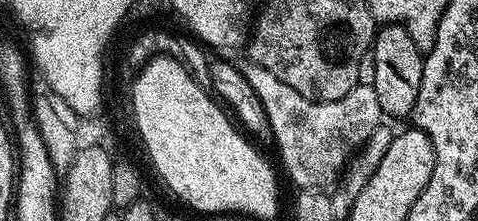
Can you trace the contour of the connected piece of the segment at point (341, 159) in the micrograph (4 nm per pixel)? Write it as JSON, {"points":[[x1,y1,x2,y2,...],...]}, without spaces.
{"points":[[250,59,241,60,238,64,239,70,246,78,246,82,254,86,254,94,258,94,262,107,266,109,266,118,270,118,272,127,274,148,280,151,280,160,284,163,289,178,297,184,295,187,300,190,324,190,335,185,356,149,366,143,376,128,381,127,382,113,378,106,376,91,370,85,357,84,337,100,308,100,302,94,298,94,294,86,286,86,282,78,270,74,270,70,258,66]]}

